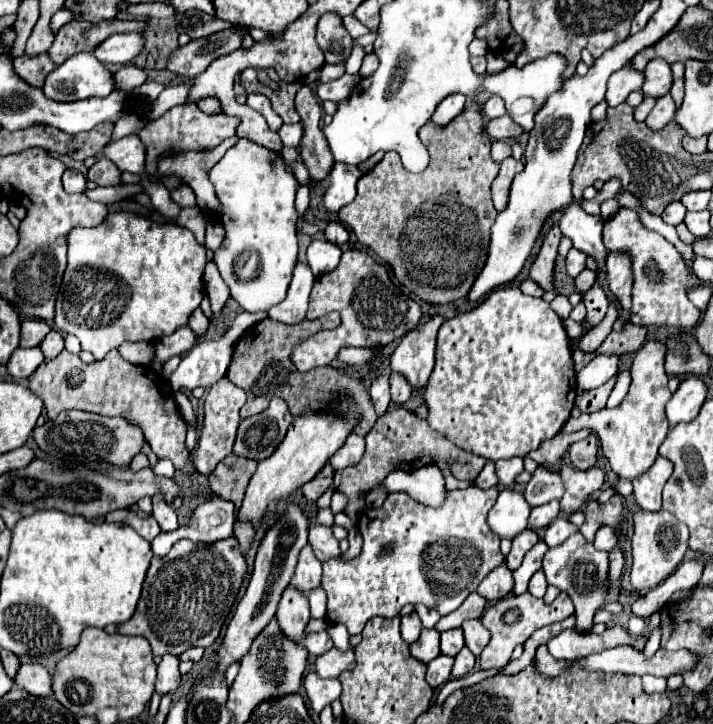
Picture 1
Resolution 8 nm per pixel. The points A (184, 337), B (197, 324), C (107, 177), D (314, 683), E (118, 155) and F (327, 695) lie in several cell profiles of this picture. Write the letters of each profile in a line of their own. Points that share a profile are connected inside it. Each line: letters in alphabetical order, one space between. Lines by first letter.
A
B
C
D F
E

